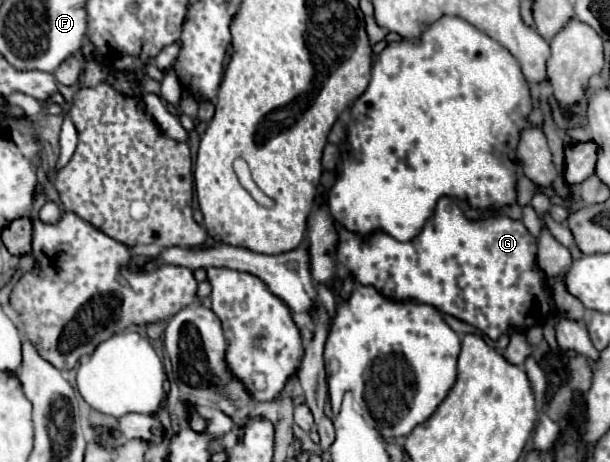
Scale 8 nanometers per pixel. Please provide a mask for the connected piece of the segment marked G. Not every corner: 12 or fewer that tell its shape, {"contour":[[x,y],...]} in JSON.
{"contour":[[437,202],[413,240],[337,224],[337,258],[493,342],[549,312],[519,220]]}

